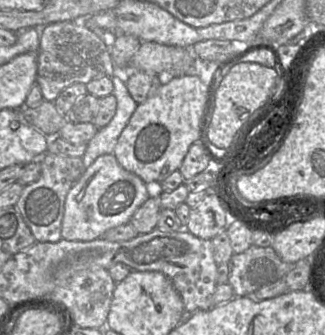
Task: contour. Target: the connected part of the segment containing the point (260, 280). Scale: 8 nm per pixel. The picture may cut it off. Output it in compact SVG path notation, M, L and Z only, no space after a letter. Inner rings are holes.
M251 245L244 252L232 255L229 261L230 273L228 284L233 288L234 296L246 296L254 293L266 284L284 278L294 265L283 261L271 246L259 247Z

